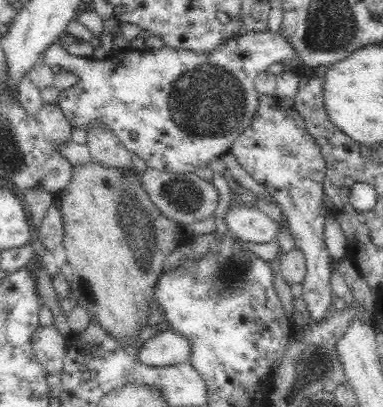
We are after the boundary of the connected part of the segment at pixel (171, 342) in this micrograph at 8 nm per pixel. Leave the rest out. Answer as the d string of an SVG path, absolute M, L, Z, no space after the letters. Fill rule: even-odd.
M165 329L157 336L147 339L136 352L137 360L147 366L175 366L190 362L190 340L175 332Z

